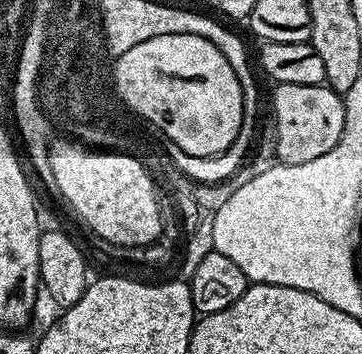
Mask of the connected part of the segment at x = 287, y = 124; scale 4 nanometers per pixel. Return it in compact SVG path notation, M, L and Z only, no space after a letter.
M280 84L273 95L273 115L278 127L278 160L291 165L303 165L323 157L339 141L345 120L345 100L328 85Z

